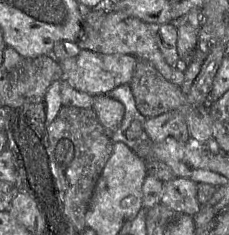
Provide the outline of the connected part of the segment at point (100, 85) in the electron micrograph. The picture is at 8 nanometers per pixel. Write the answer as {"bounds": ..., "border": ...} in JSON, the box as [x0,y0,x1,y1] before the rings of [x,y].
{"bounds":[58,49,138,96],"border":[[[81,49],[75,57],[58,61],[65,79],[74,89],[91,96],[106,95],[123,84],[130,84],[138,58],[128,54],[102,54]]]}

